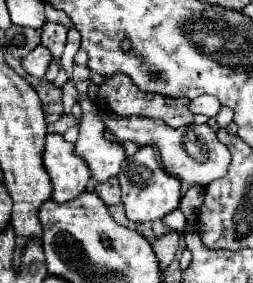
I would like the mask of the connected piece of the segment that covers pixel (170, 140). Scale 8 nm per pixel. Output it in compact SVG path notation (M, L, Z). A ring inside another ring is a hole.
M104 108L98 112L104 122L104 128L116 138L116 142L120 144L136 142L138 146L156 146L162 156L164 170L182 182L182 192L186 192L194 184L208 186L208 182L222 178L228 170L228 162L230 162L228 148L218 140L216 132L208 124L190 124L182 128L170 128L164 122L154 118L140 118L140 116L124 118L118 114L110 114Z

